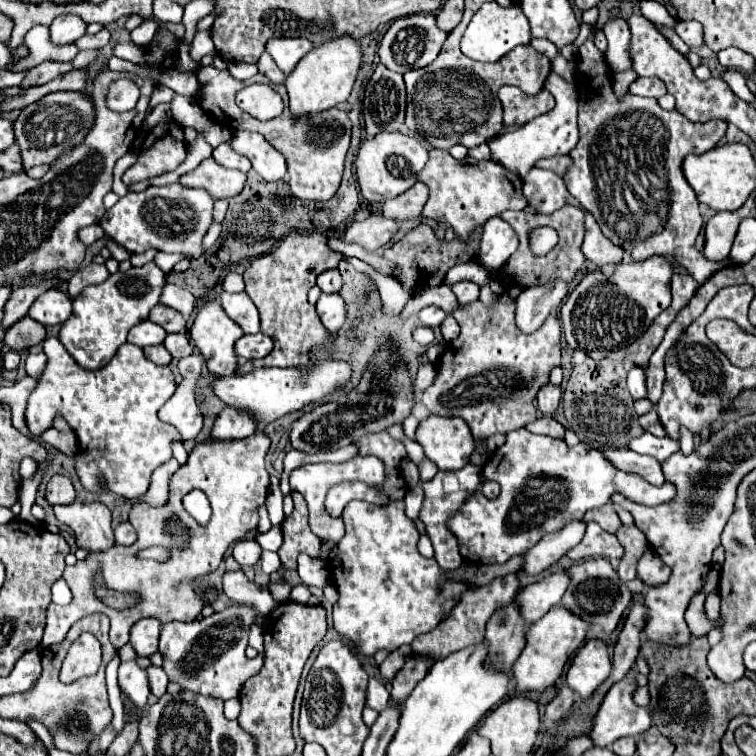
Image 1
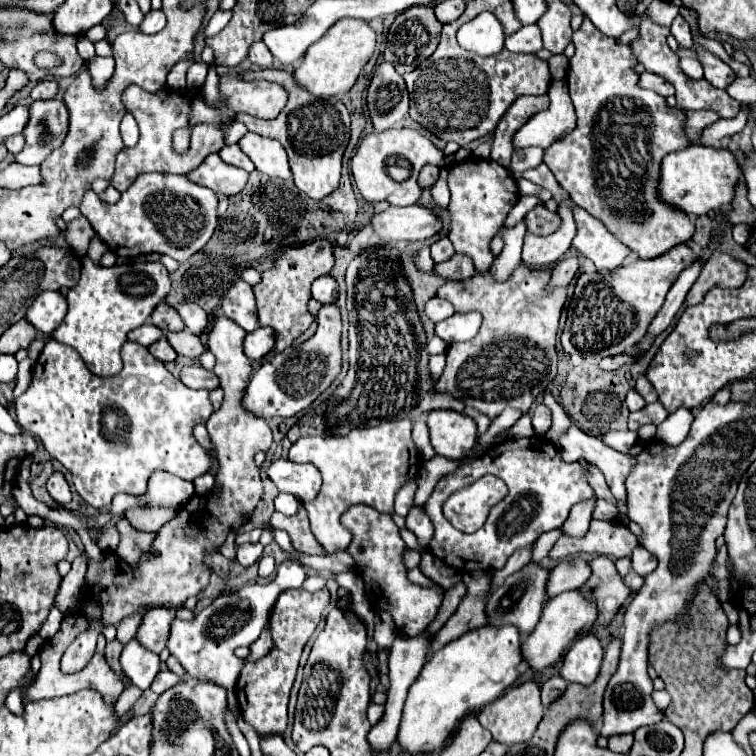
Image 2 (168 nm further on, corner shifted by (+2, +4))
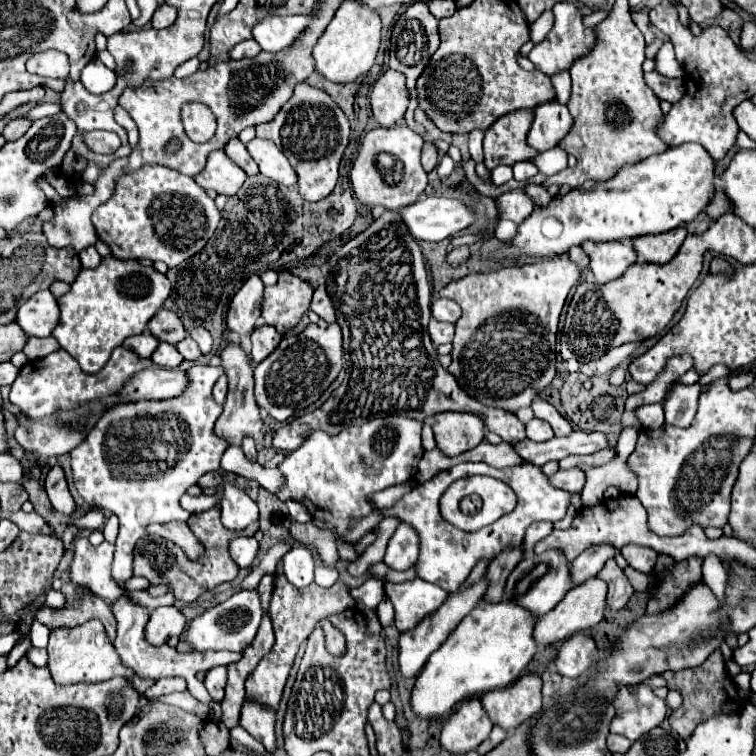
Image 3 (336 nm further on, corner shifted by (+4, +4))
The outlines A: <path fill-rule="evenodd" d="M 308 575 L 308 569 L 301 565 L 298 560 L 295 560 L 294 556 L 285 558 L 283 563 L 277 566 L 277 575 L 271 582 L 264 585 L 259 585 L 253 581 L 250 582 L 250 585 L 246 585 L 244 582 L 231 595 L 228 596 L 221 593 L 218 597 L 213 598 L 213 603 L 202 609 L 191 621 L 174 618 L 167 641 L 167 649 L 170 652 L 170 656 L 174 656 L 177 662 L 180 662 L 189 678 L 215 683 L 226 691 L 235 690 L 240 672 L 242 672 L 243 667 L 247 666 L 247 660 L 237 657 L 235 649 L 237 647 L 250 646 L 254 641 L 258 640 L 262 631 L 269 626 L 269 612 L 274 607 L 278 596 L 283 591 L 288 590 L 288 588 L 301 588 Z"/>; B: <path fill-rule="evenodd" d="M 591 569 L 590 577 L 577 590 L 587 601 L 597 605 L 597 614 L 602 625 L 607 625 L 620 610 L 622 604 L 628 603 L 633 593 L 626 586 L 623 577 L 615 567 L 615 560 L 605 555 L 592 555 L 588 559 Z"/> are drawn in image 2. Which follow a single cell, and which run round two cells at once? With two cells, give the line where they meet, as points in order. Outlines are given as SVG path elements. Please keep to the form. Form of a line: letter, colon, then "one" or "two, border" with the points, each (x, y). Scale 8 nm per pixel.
A: one
B: one

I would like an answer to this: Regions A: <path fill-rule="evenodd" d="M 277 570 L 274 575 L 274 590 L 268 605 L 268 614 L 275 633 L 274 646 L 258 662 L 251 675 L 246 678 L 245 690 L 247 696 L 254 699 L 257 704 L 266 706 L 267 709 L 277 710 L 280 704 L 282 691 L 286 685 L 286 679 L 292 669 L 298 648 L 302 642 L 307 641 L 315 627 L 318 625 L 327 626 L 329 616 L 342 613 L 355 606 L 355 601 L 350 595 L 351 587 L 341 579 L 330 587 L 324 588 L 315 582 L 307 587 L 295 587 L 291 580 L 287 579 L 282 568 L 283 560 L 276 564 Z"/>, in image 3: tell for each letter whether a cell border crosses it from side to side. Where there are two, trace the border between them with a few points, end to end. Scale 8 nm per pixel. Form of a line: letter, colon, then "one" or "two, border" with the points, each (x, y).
A: one

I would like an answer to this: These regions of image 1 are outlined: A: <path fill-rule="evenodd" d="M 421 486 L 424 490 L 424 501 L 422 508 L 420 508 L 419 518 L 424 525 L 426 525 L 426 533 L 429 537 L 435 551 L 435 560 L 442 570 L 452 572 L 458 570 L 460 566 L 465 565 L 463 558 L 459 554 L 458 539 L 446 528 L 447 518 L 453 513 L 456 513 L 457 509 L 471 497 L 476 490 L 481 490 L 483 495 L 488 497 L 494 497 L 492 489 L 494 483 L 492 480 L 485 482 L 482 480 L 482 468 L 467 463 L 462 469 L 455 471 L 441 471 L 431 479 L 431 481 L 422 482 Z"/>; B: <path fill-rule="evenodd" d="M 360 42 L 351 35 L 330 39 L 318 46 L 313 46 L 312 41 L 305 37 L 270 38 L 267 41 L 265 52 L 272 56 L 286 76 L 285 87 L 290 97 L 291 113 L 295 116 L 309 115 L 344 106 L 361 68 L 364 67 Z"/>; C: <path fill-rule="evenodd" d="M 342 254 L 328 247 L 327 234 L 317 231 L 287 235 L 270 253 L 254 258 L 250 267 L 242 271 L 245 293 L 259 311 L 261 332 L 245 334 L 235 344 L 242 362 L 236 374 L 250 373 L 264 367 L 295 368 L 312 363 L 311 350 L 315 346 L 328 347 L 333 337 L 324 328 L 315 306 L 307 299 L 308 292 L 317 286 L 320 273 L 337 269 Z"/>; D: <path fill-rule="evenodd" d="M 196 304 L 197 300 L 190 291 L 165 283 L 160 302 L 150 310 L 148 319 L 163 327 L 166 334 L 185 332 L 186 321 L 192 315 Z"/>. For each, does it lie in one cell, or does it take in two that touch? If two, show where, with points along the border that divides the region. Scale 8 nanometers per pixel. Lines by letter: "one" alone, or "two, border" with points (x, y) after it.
A: one
B: two, border (313, 46), (299, 61), (286, 76)
C: two, border (261, 332), (272, 340), (270, 352), (263, 357), (242, 361)
D: two, border (160, 302), (174, 308), (186, 319)

